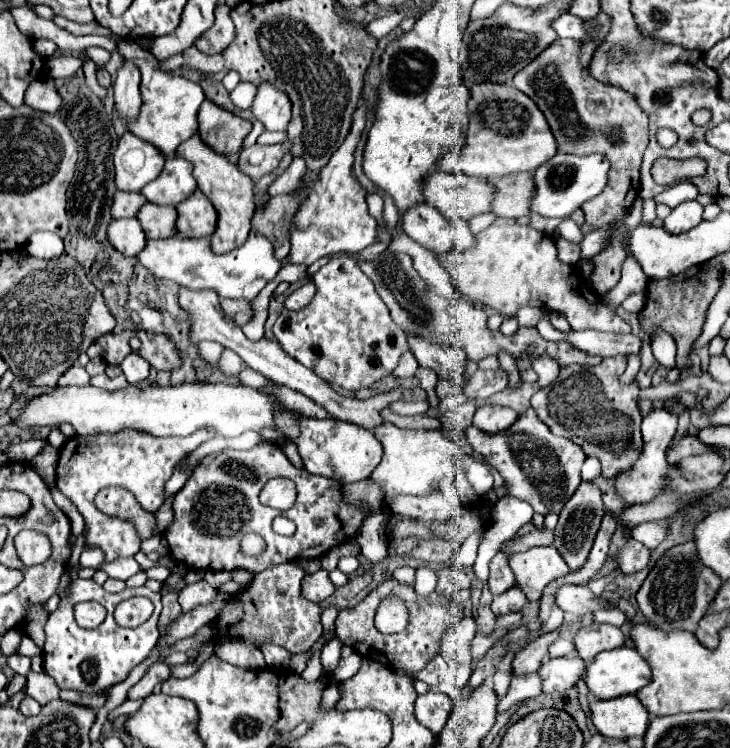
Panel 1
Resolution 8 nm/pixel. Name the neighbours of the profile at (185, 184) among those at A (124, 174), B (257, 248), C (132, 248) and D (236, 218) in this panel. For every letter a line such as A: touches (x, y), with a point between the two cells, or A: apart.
A: touches (155, 178)
B: apart
C: apart
D: touches (192, 168)

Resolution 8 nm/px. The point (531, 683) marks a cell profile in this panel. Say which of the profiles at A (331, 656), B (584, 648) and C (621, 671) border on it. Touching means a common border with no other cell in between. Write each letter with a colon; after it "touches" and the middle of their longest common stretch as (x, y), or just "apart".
A: apart
B: apart
C: apart

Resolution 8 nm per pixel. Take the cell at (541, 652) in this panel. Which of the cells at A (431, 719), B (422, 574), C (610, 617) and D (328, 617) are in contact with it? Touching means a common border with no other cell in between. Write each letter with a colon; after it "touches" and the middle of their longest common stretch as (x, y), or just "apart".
A: apart
B: apart
C: apart
D: apart

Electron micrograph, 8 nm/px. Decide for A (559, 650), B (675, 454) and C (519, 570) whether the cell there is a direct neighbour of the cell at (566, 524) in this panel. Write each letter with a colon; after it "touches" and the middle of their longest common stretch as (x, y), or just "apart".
A: apart
B: apart
C: touches (562, 556)

